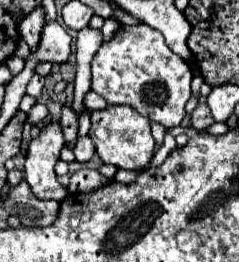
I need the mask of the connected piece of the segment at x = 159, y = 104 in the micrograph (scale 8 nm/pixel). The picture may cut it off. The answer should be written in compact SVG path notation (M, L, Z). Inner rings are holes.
M148 24L120 26L112 40L104 42L92 60L92 90L108 104L128 104L152 122L164 128L174 128L184 118L192 82L190 66L172 50L168 50L164 36Z

